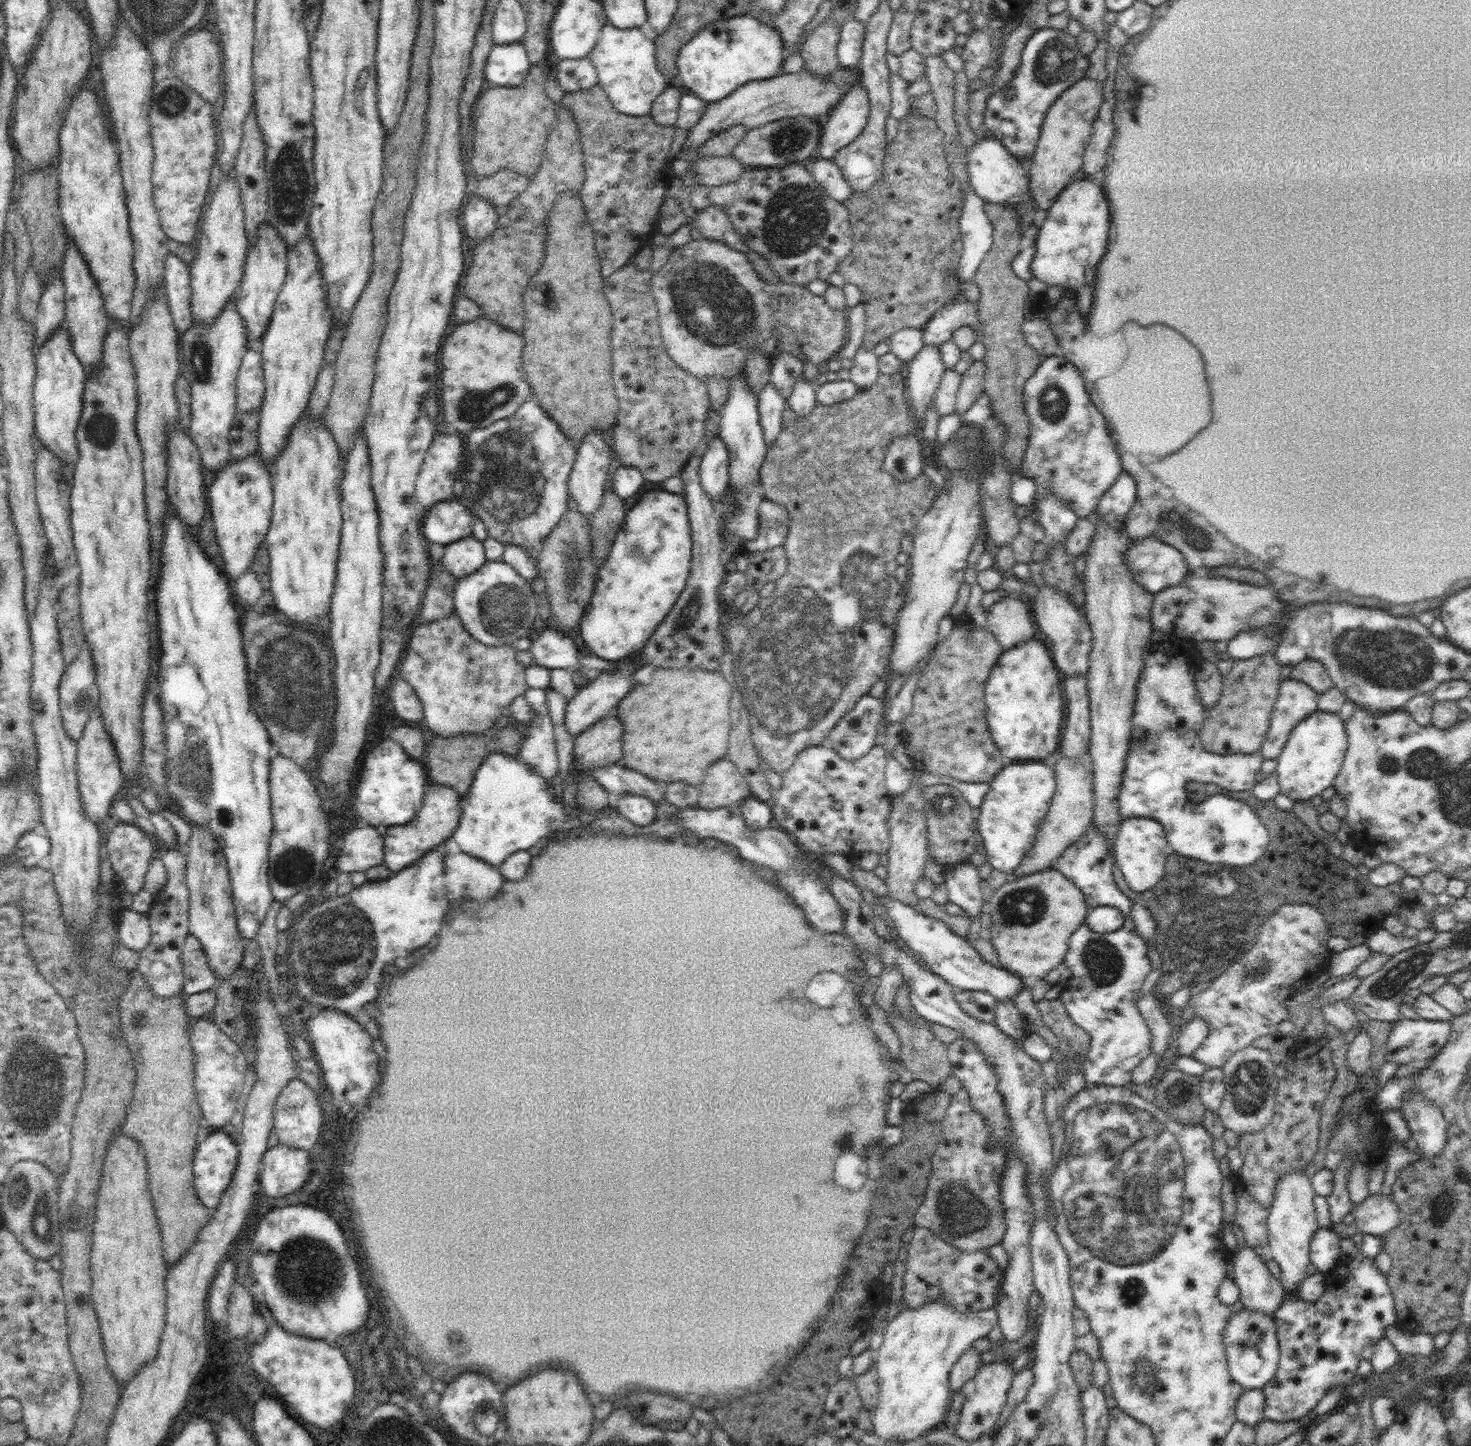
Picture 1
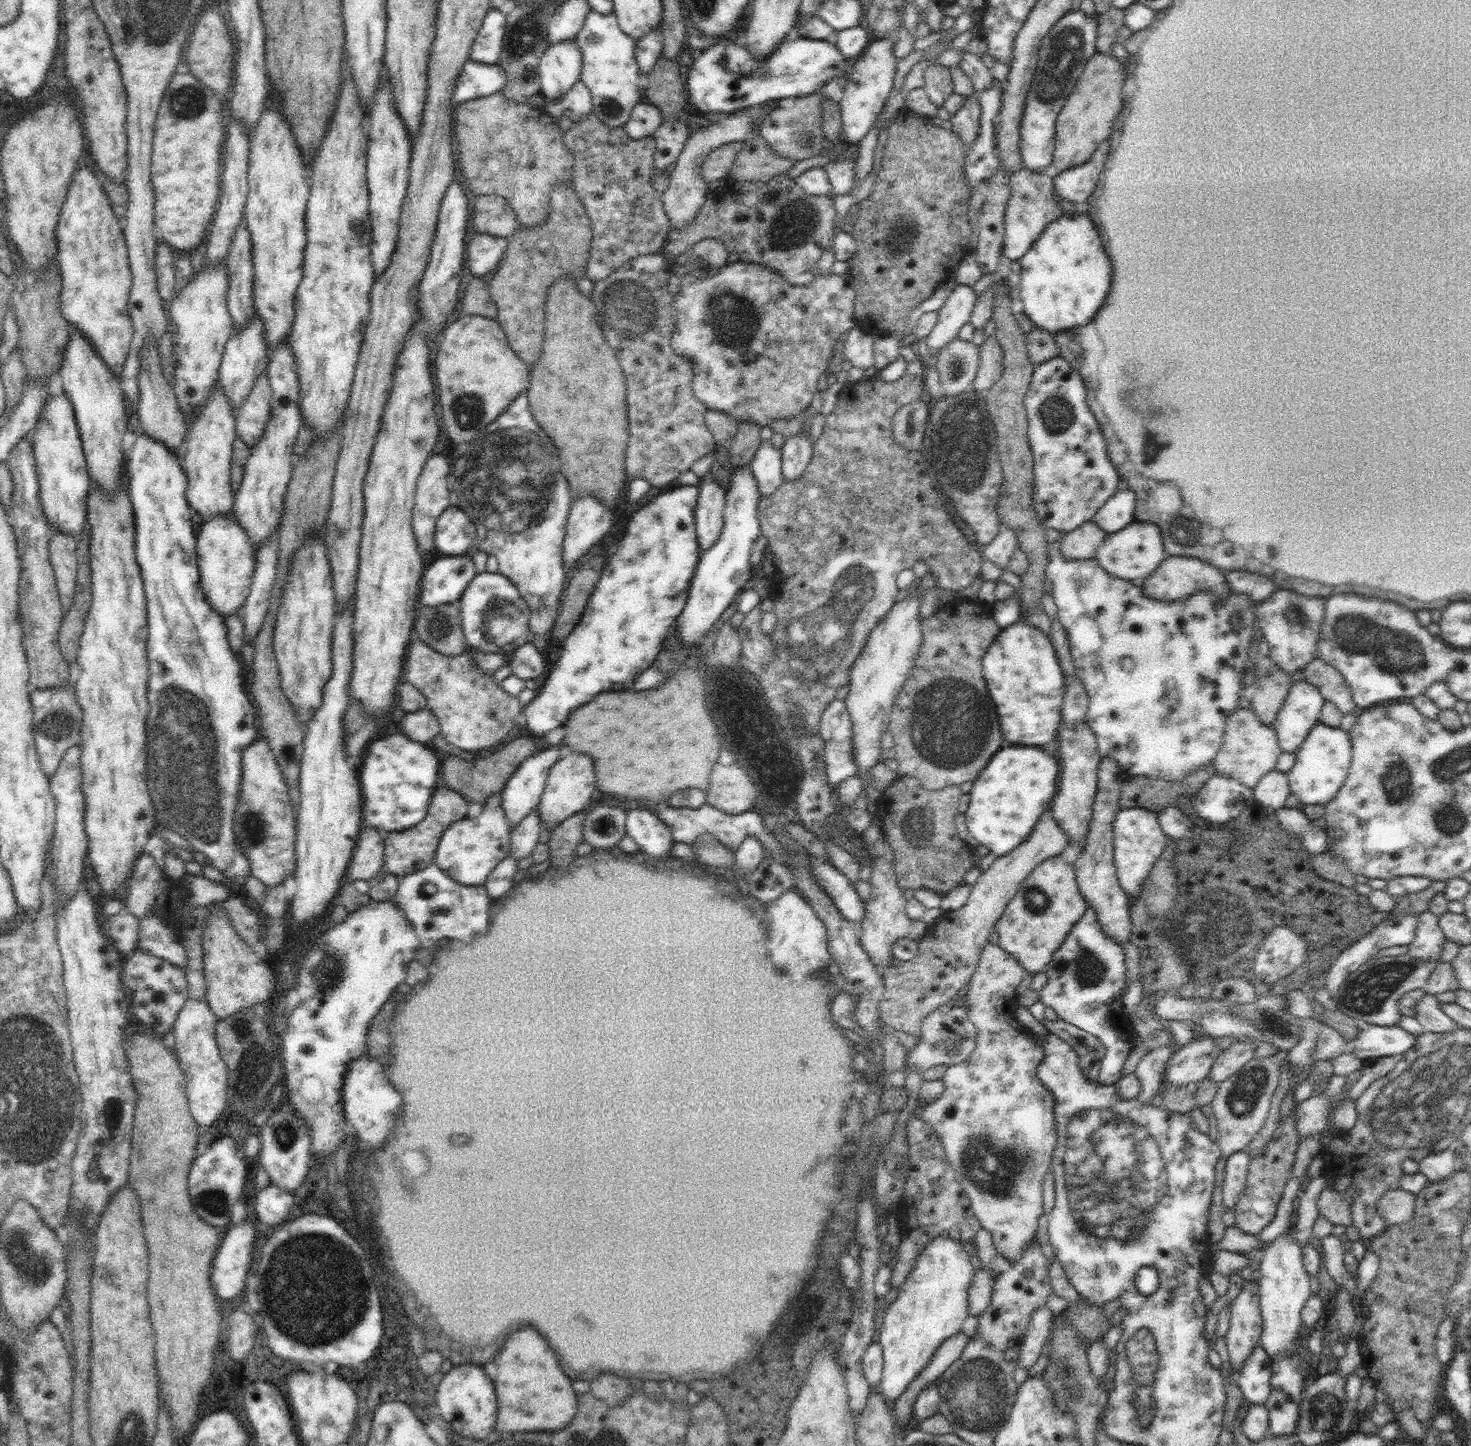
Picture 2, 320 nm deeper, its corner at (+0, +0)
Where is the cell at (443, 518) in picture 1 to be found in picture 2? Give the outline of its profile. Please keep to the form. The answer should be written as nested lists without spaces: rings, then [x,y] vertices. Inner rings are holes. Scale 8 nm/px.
[[[450,505],[436,521],[435,548],[444,555],[465,554],[476,538],[474,523],[458,506]]]

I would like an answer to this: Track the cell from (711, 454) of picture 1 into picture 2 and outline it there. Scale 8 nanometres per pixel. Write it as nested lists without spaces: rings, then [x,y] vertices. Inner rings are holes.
[[[709,475],[700,478],[695,529],[700,554],[716,544],[724,526],[725,490]]]

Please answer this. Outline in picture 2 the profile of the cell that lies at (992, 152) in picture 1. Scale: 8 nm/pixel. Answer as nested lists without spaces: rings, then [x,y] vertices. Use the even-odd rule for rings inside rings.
[[[1023,167],[1010,175],[1009,188],[1011,195],[1005,208],[1003,254],[1009,260],[1019,260],[1032,248],[1048,224],[1058,220],[1063,212],[1058,201],[1052,199],[1054,176],[1046,171],[1034,172]]]

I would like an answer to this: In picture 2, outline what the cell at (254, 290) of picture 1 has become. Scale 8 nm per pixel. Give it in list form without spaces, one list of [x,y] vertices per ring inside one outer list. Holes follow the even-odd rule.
[[[258,313],[254,314],[254,317],[242,329],[233,329],[219,368],[219,381],[222,384],[222,391],[224,391],[229,406],[233,410],[239,410],[250,391],[254,389],[256,379],[266,372],[269,354],[268,347],[266,347],[264,321],[258,317]]]

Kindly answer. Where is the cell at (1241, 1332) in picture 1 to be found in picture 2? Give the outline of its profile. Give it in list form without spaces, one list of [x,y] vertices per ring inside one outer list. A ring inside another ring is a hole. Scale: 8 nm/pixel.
[[[1258,1344],[1236,1377],[1236,1384],[1249,1405],[1264,1405],[1268,1400],[1271,1389],[1272,1363],[1273,1361],[1266,1355],[1264,1347]]]

